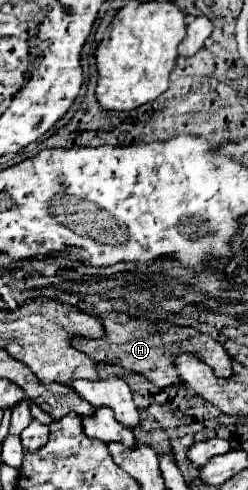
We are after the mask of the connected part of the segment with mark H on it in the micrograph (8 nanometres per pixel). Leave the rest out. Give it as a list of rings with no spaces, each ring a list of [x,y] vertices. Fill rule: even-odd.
[[[108,314],[102,316],[102,324],[106,328],[106,334],[98,340],[92,338],[76,338],[72,340],[74,348],[80,352],[86,352],[88,358],[104,364],[118,364],[126,368],[128,372],[142,374],[148,382],[156,384],[158,388],[168,388],[182,384],[178,370],[174,366],[176,356],[180,354],[194,354],[198,356],[204,364],[208,364],[216,376],[220,378],[230,378],[232,372],[232,360],[222,348],[220,342],[214,338],[200,334],[194,328],[182,328],[172,322],[150,322],[150,320],[138,320],[130,318],[126,314]]]

